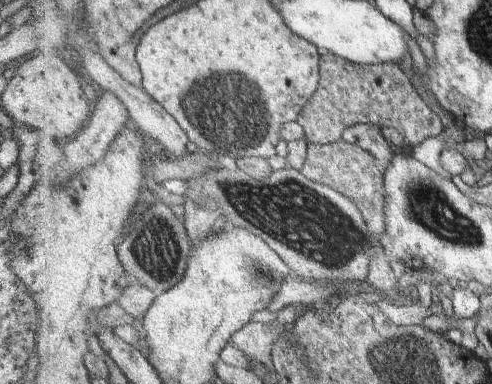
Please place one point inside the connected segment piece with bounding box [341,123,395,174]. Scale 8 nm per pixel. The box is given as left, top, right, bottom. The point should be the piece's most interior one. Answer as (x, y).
(368, 135)

